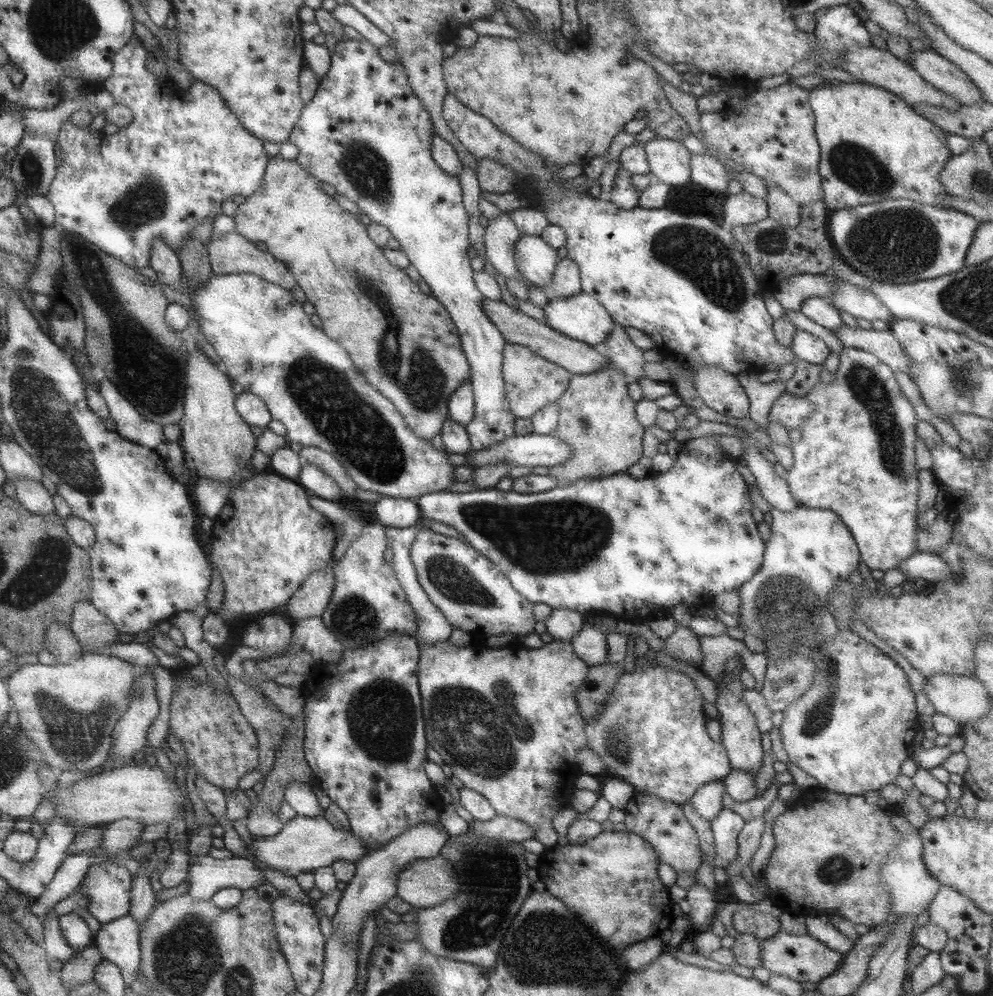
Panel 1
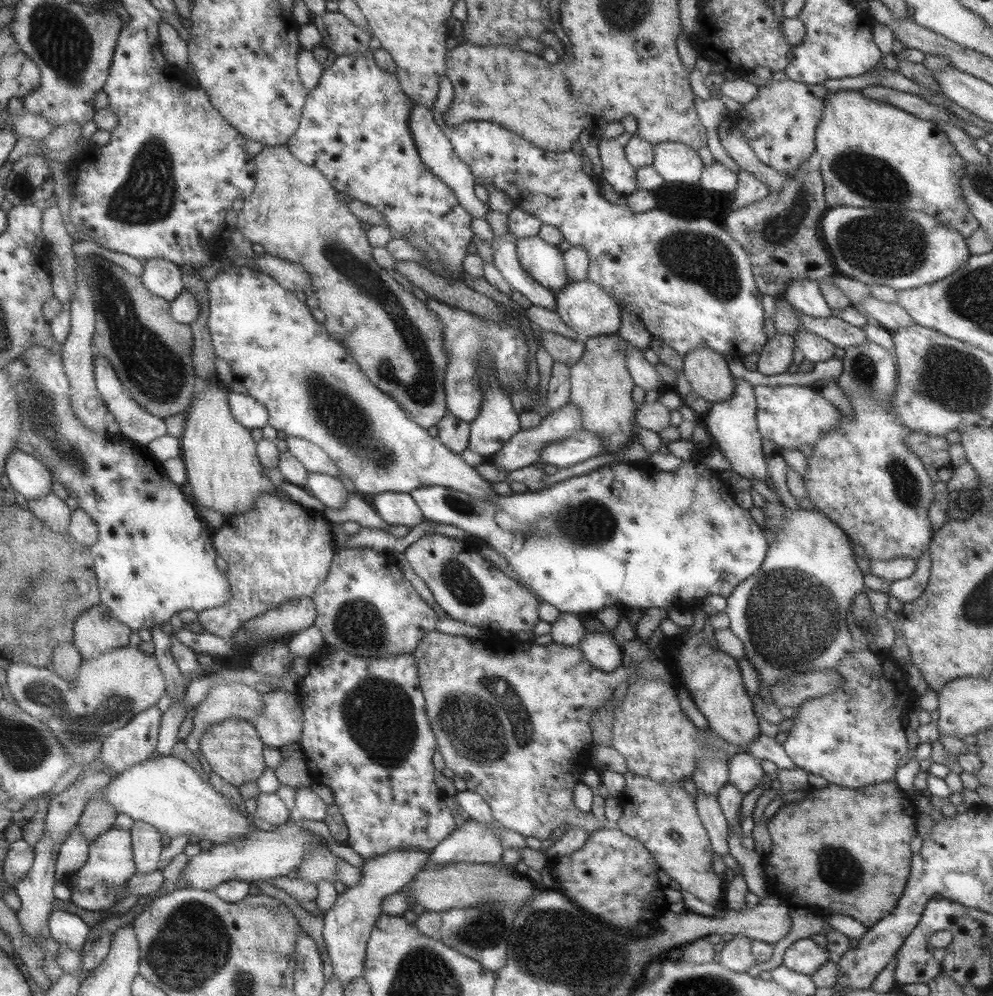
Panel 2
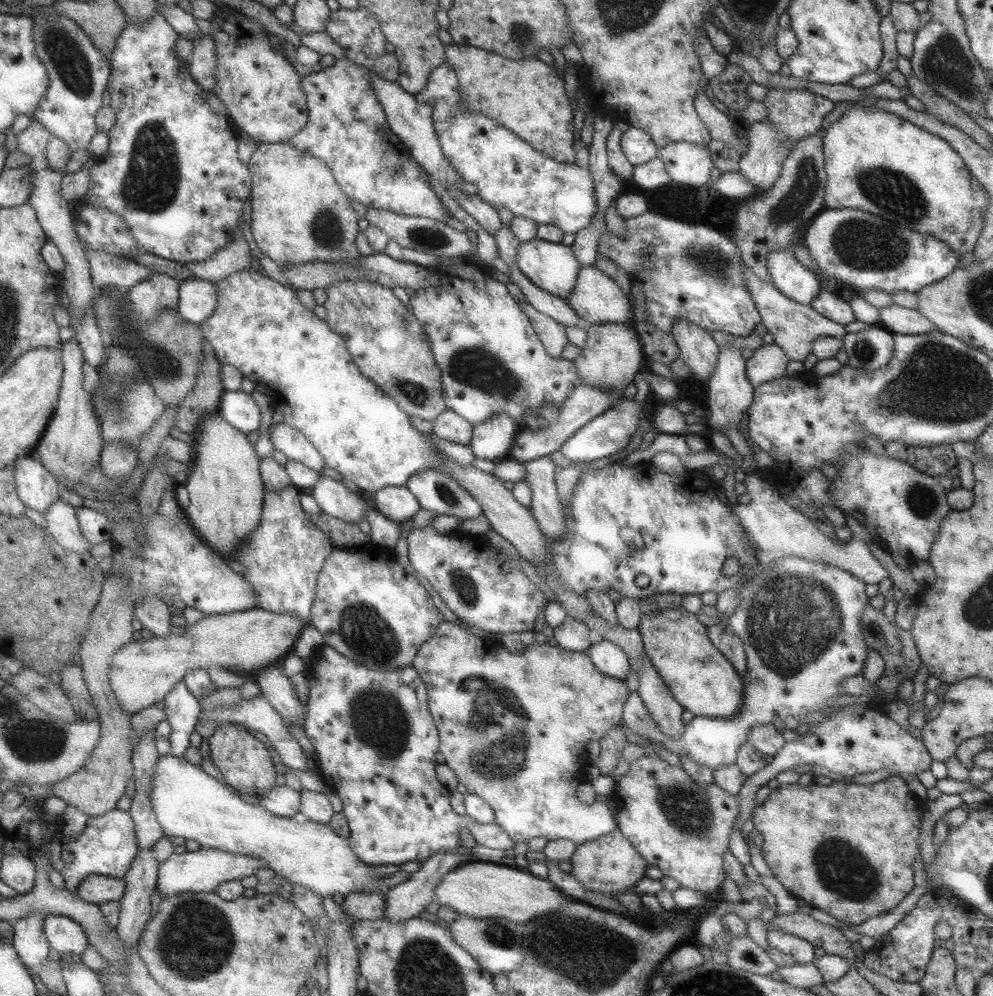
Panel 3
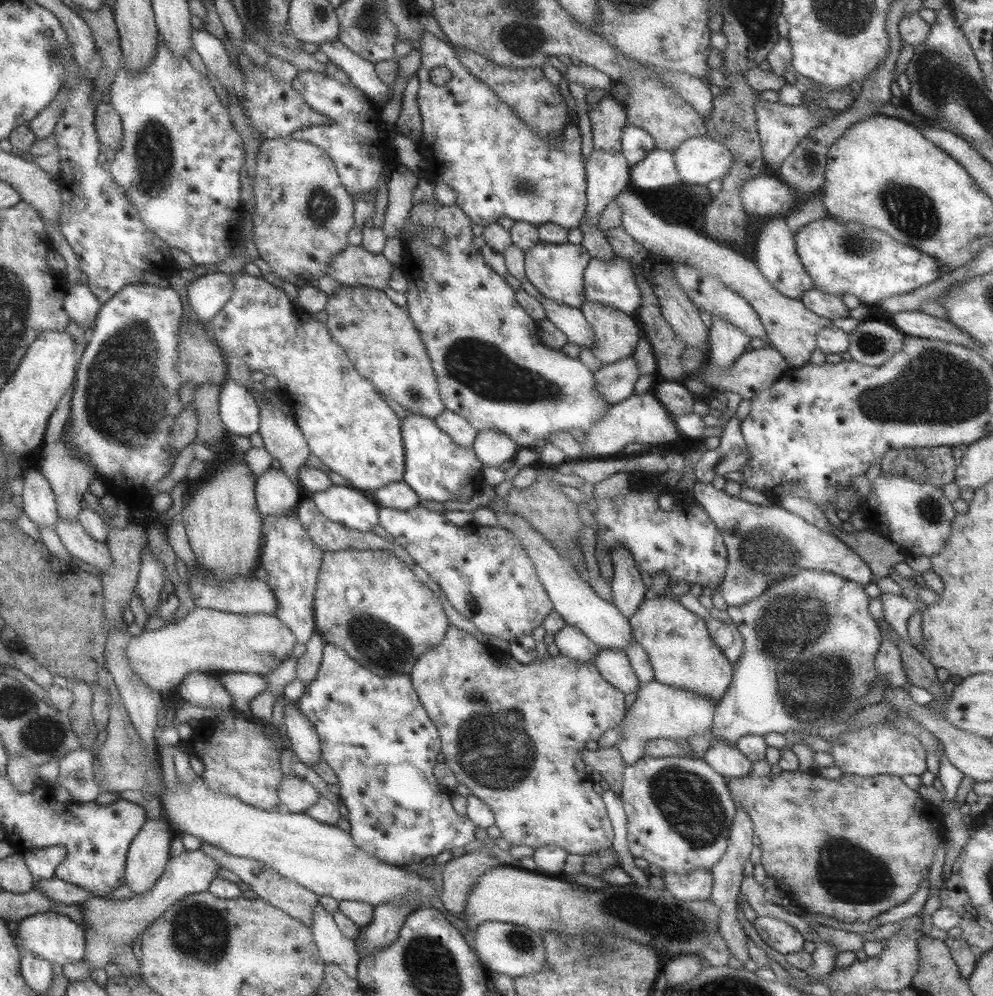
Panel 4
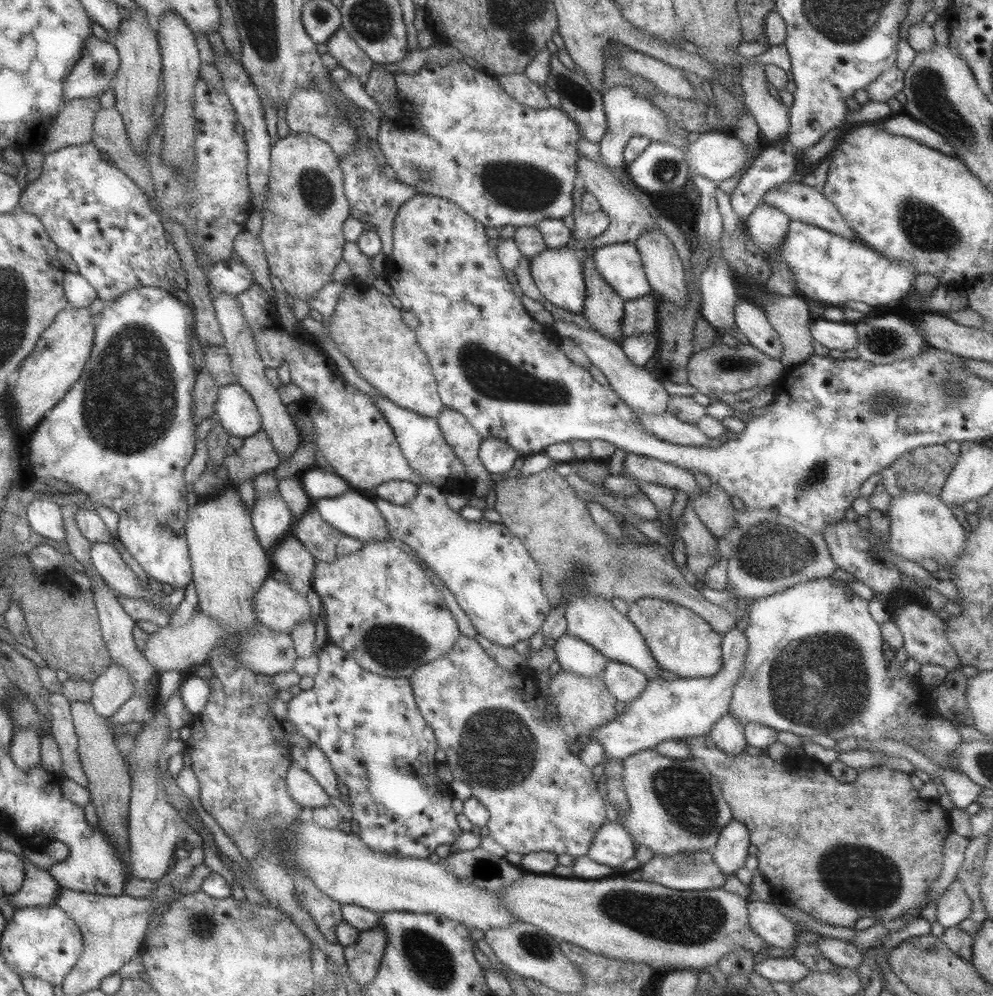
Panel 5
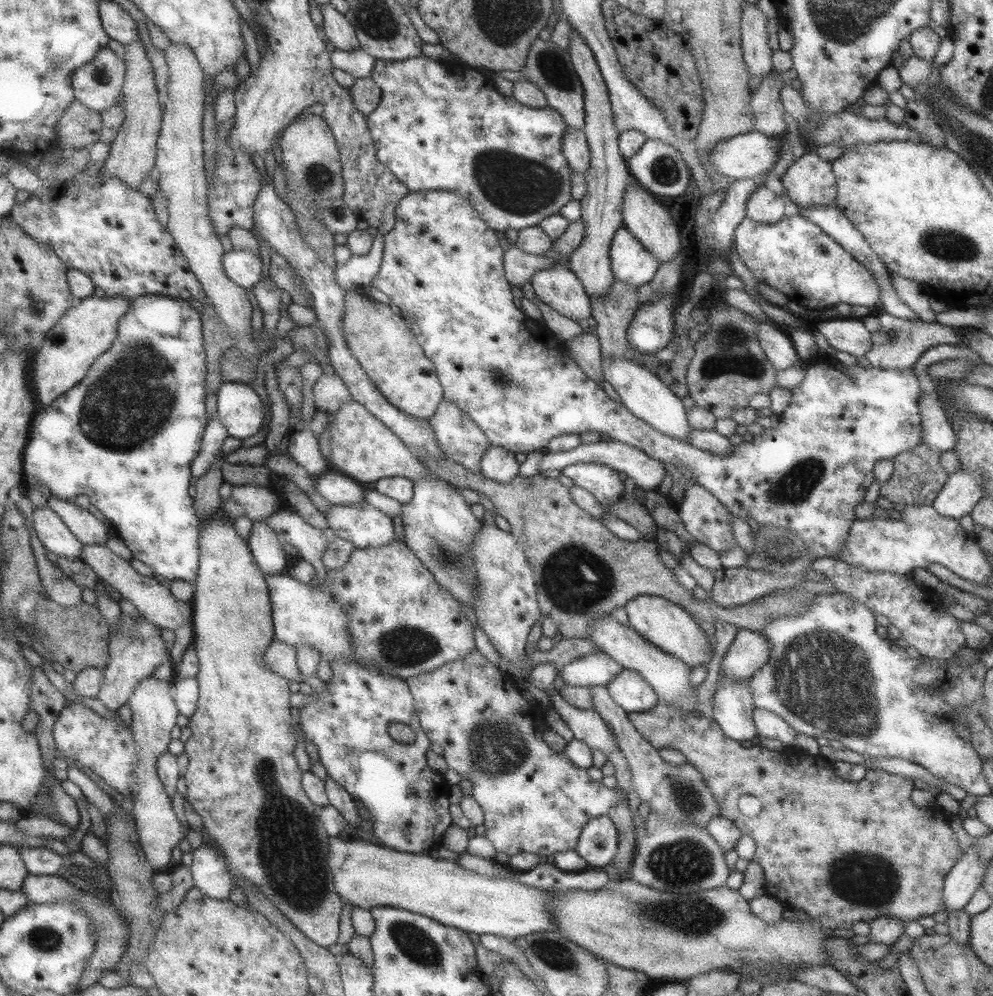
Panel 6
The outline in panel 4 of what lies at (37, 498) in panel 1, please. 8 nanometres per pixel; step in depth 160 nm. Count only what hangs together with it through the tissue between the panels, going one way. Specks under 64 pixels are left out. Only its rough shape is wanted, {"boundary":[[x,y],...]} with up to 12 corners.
{"boundary":[[59,518],[56,532],[69,554],[104,573],[113,565],[106,542],[77,520]]}

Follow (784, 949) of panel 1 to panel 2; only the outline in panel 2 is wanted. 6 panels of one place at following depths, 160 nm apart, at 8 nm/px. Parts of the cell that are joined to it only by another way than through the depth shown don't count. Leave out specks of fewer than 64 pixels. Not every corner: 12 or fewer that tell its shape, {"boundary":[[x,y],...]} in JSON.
{"boundary":[[802,938],[783,966],[811,976],[828,960],[827,948]]}

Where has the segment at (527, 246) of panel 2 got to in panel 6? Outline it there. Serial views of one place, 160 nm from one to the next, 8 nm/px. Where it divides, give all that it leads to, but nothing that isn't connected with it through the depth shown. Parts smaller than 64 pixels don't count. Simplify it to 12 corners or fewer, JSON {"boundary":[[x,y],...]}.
{"boundary":[[565,262],[531,280],[537,298],[572,320],[589,319],[582,281]]}

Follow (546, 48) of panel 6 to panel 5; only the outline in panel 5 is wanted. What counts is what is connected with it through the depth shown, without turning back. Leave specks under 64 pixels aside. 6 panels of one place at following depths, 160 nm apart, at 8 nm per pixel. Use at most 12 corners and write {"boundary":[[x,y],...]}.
{"boundary":[[551,54],[546,86],[589,142],[608,132],[603,93]]}

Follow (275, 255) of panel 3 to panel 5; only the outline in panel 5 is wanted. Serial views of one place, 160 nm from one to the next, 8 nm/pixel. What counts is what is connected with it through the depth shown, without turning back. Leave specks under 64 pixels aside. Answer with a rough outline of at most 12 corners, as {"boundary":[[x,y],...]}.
{"boundary":[[332,147],[271,148],[260,210],[271,274],[309,302],[333,280],[350,216]]}

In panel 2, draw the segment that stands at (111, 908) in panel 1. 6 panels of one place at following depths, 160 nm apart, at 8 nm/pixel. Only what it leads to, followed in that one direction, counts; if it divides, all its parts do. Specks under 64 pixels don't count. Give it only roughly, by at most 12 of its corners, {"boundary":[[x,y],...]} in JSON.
{"boundary":[[131,832],[89,842],[84,867],[64,884],[71,902],[106,911],[137,873]]}

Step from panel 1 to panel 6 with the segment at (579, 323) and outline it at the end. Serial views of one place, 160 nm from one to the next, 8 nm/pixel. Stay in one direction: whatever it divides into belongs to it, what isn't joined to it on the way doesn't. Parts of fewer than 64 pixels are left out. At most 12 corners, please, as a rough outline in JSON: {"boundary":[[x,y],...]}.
{"boundary":[[624,224],[614,233],[615,278],[635,287],[660,265]]}

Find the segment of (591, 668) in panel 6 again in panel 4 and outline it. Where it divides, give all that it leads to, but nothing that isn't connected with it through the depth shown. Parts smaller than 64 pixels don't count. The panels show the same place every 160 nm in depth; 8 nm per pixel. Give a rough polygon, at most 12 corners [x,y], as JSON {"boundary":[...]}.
{"boundary":[[579,628],[555,634],[560,654],[574,662],[595,662],[601,649]]}

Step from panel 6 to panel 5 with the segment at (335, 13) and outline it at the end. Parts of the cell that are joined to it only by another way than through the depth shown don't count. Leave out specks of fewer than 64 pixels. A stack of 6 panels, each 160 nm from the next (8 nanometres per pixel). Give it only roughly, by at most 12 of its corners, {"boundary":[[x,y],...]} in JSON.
{"boundary":[[340,27],[328,53],[364,85],[375,62]]}

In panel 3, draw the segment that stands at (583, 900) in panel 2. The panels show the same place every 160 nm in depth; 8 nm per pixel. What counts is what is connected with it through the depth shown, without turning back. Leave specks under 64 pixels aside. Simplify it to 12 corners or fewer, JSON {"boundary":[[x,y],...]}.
{"boundary":[[619,829],[578,845],[578,882],[616,898],[649,865]]}

